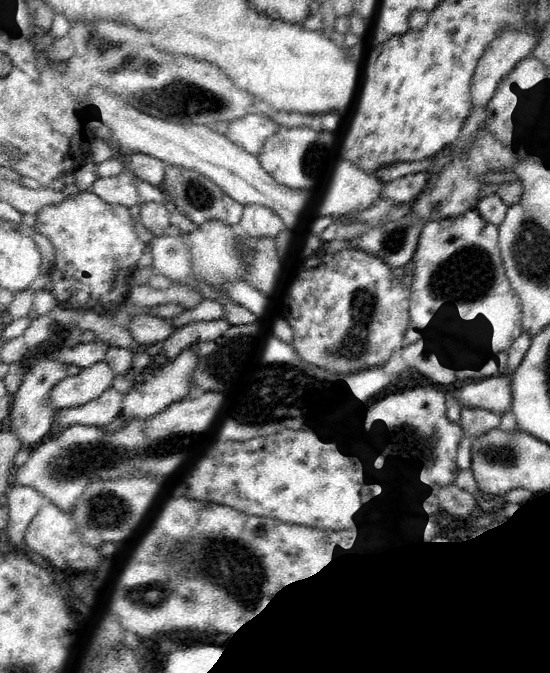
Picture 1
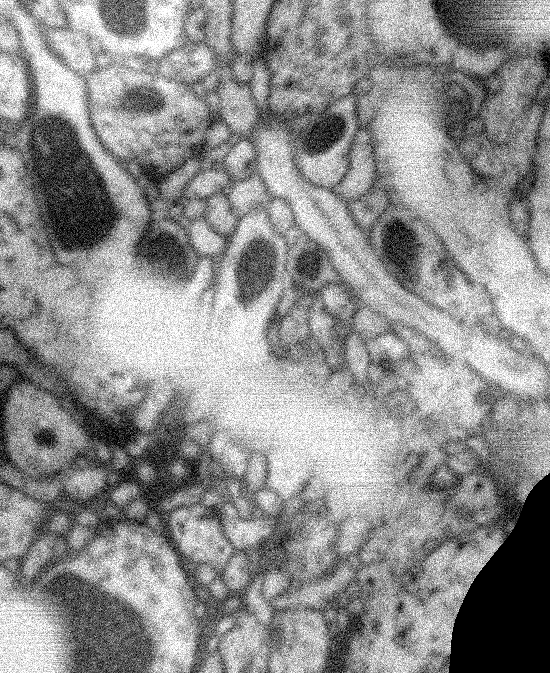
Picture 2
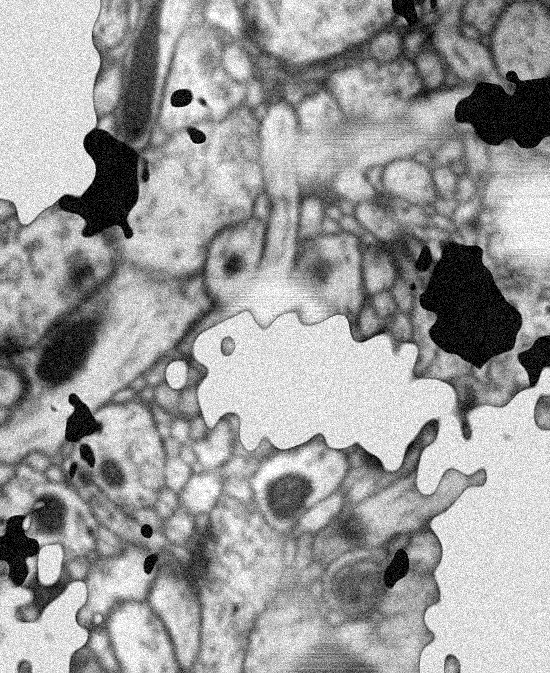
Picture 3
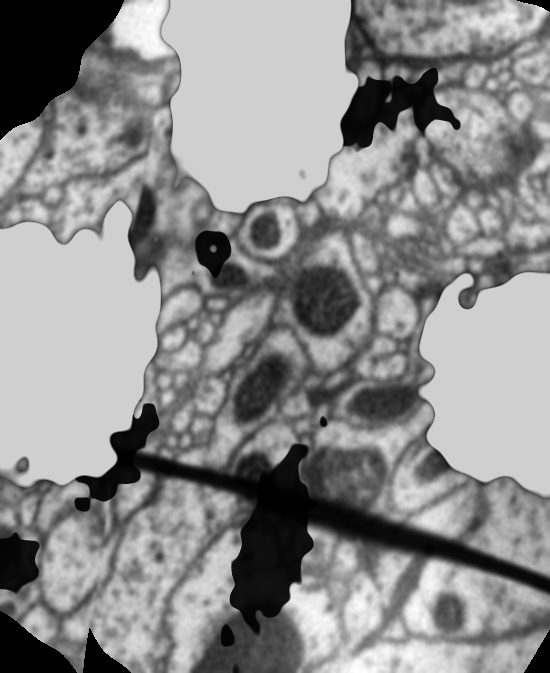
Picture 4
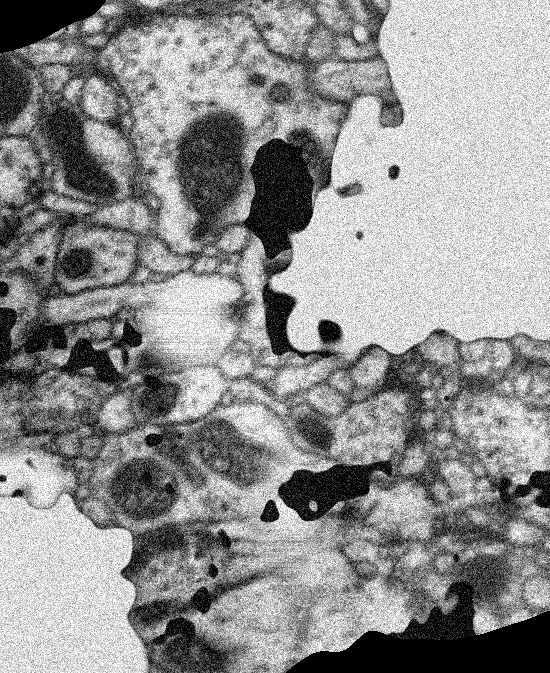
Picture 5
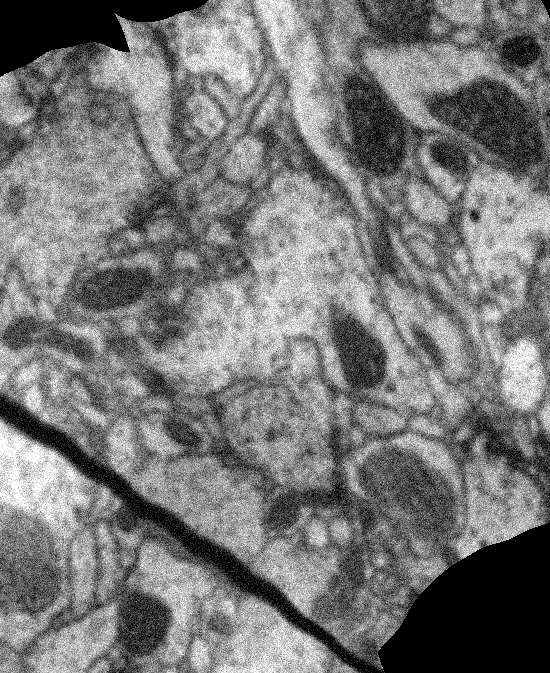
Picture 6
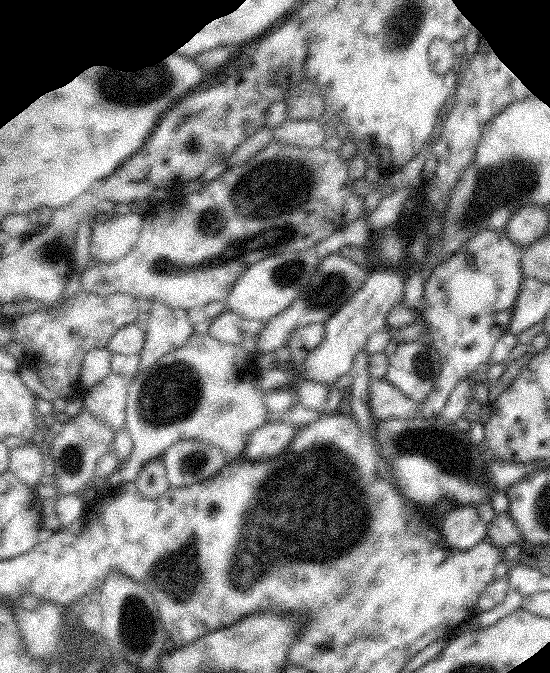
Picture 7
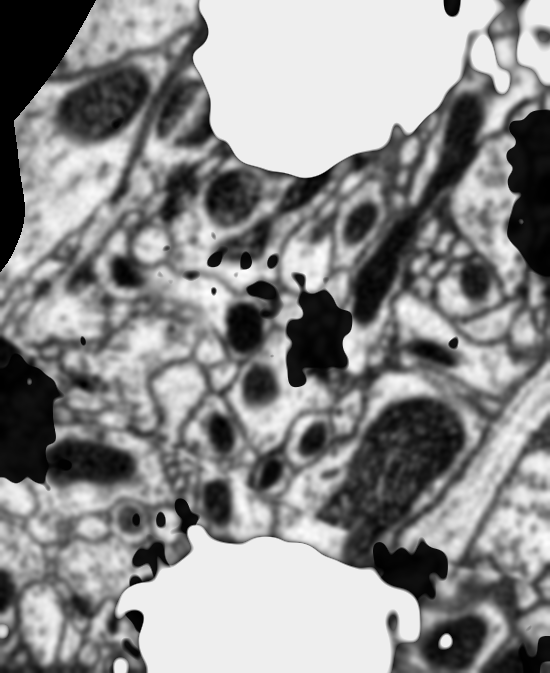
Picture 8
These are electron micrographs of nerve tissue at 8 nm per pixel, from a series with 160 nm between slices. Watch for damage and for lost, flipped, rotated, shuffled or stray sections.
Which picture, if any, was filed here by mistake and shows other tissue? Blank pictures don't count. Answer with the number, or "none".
6

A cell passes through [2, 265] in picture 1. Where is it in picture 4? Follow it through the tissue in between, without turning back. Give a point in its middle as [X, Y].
[462, 225]

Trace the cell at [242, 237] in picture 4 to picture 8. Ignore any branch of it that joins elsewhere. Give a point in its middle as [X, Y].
[308, 436]

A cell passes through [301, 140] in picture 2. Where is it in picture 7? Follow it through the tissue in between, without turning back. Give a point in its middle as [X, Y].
[265, 288]

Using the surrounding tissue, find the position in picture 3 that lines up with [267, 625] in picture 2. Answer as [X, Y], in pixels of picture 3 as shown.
[483, 47]

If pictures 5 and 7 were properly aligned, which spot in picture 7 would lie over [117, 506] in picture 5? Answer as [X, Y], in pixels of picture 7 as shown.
[294, 160]

